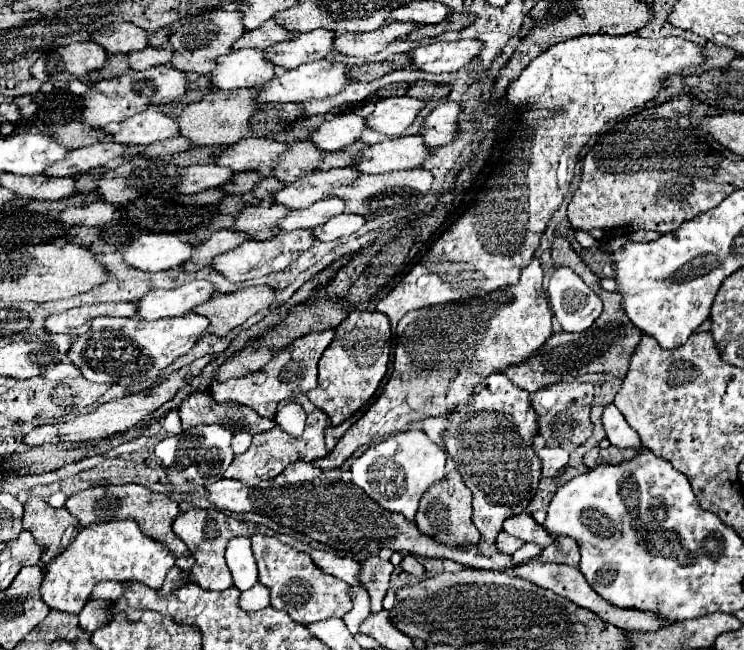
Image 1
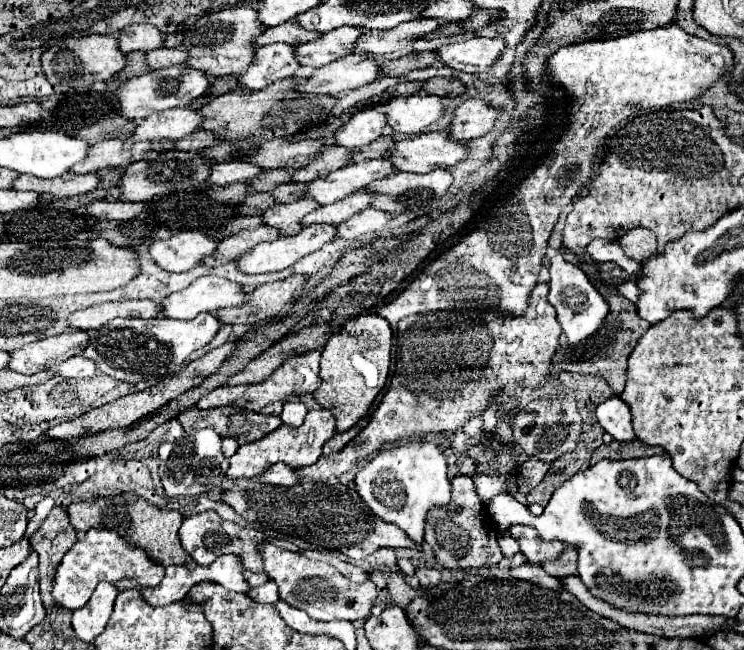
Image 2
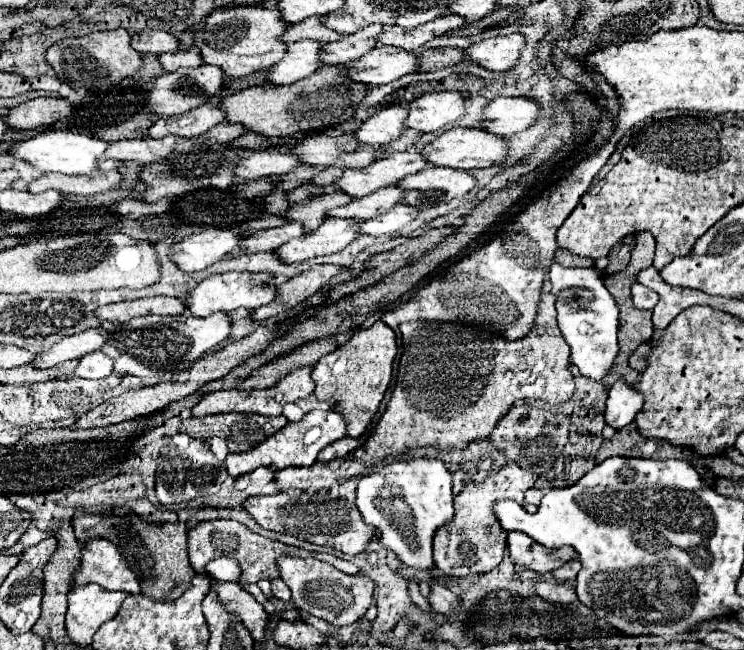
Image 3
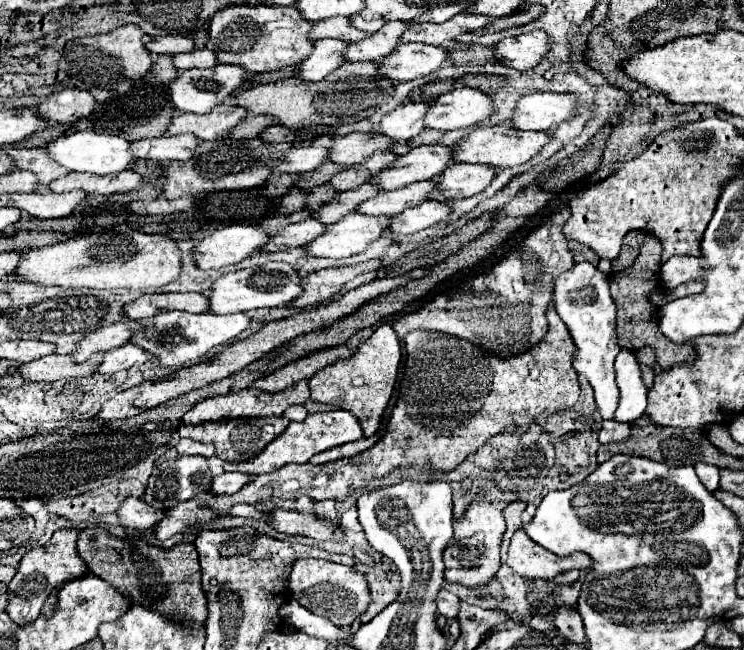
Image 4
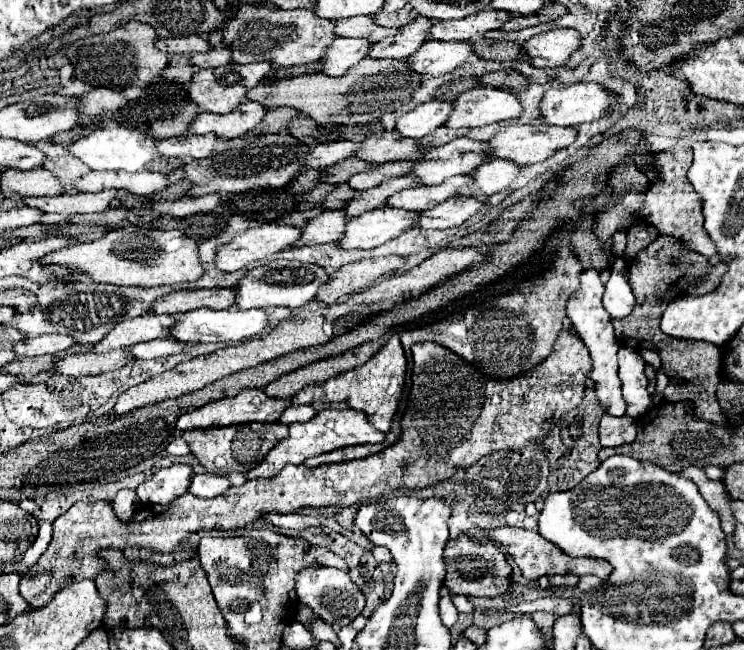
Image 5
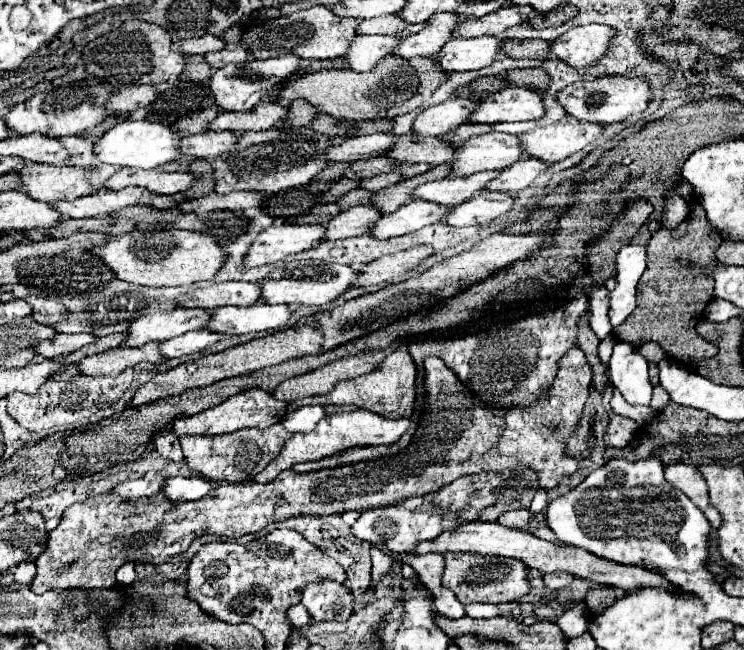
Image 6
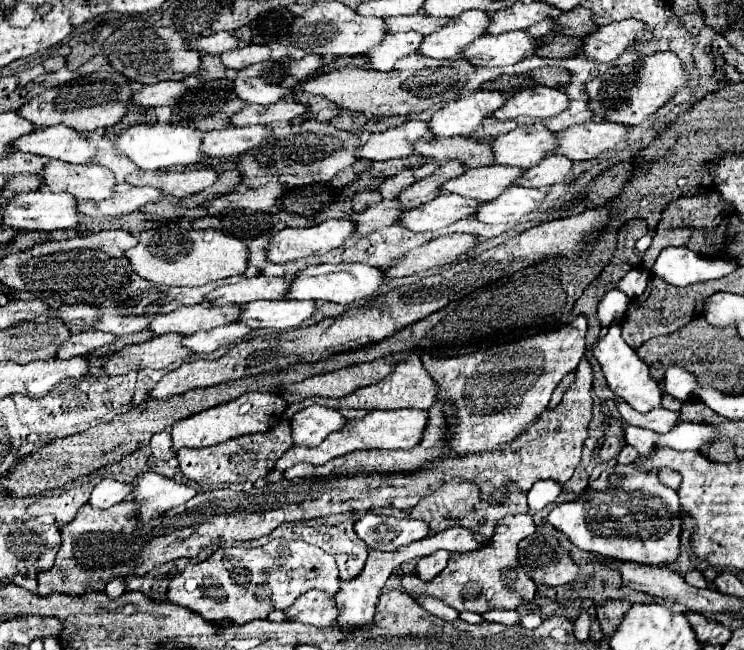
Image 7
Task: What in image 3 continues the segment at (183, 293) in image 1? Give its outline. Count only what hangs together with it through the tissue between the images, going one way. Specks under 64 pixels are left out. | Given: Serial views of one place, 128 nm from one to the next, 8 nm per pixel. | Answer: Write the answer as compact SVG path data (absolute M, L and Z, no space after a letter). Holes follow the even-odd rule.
M224 272L224 274L214 274L202 280L188 296L186 306L192 316L208 316L212 312L232 312L236 308L260 308L266 306L276 298L276 286L274 286L274 276L266 272Z

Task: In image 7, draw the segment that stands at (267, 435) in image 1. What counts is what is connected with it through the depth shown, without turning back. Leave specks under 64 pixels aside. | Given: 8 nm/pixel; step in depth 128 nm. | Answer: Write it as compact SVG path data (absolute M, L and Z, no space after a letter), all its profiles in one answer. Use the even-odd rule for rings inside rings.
M418 408L374 410L360 420L350 420L344 430L328 436L318 448L292 446L278 460L276 468L286 470L286 468L290 468L292 464L298 464L298 462L310 462L310 464L318 466L318 464L326 464L332 458L346 456L348 452L354 452L354 450L408 450L408 448L416 448L416 444L420 444L420 436L424 436L426 426L428 426L428 412L426 410L418 410Z

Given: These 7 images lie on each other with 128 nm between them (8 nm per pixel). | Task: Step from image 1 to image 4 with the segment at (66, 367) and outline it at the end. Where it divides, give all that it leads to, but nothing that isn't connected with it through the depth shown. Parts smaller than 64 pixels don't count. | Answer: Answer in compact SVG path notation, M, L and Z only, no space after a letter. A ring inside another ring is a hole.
M124 344L124 346L104 354L104 360L102 360L98 372L114 374L118 370L128 370L134 364L144 364L146 360L150 360L148 352L144 352L142 348L134 348L134 344Z

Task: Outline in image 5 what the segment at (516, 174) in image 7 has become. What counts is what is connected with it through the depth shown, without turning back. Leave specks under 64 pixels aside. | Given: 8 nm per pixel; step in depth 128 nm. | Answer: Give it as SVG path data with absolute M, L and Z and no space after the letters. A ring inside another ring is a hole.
M454 176L442 184L436 186L418 186L410 190L402 190L396 196L388 198L388 206L404 208L404 210L428 210L436 204L442 204L442 200L450 200L458 194L462 186L472 184L472 176Z

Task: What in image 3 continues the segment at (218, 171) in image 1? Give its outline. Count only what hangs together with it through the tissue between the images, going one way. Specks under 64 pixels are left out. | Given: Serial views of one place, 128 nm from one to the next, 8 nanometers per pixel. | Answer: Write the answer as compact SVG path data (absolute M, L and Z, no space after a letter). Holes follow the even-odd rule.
M274 148L268 150L258 150L252 156L244 158L234 174L244 180L254 180L254 178L266 178L266 176L282 176L292 172L292 168L298 168L302 160L290 152L280 152Z

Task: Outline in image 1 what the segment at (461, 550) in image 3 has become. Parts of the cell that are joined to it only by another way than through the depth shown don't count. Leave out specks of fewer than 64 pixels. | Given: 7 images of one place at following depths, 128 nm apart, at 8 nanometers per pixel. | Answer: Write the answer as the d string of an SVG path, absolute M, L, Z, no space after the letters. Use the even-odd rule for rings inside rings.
M542 448L538 456L542 462L542 478L552 478L568 462L568 452L560 448ZM454 470L444 476L440 484L434 484L420 500L420 508L416 512L416 526L426 536L436 538L440 544L448 544L454 548L466 548L480 542L480 532L472 524L472 492L464 484L462 476Z

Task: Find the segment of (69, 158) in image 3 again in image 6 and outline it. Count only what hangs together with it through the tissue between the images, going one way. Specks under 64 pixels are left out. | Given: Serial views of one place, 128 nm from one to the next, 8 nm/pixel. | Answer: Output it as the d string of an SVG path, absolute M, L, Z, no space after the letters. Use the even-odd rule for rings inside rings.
M124 120L122 124L116 124L112 130L108 130L96 142L94 152L106 164L118 164L118 166L154 170L154 168L160 168L160 166L164 166L164 164L180 158L180 140L182 140L180 134L170 132L170 126L164 126L160 122Z

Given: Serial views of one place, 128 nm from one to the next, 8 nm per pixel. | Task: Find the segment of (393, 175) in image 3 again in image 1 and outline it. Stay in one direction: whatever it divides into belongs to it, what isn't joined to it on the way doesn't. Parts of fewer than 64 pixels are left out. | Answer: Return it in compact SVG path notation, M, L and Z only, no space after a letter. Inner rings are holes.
M354 166L336 168L328 172L310 172L308 176L302 176L294 184L286 184L284 190L274 194L274 200L292 210L310 208L314 202L328 198L336 188L352 184L358 176L362 174Z

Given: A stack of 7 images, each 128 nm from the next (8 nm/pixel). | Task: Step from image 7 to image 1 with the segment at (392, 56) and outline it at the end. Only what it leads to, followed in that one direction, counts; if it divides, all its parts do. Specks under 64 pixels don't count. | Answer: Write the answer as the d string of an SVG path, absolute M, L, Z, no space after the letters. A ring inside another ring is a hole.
M244 48L234 50L228 56L220 56L218 66L212 72L212 84L222 90L260 88L280 72L284 72L284 68L272 64L264 56L264 50Z

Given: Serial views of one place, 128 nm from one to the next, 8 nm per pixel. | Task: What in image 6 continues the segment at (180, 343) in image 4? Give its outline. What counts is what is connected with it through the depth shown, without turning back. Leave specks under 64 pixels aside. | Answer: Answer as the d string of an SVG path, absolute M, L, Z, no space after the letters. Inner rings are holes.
M256 304L248 308L240 306L222 306L216 308L208 330L224 332L224 334L250 334L250 332L264 332L264 330L278 330L284 328L288 318L292 316L292 306L272 306L272 304Z

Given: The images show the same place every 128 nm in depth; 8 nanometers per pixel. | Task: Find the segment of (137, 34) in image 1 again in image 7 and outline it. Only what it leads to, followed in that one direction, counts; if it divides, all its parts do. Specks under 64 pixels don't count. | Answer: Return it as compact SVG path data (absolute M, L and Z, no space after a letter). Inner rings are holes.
M218 32L218 34L212 34L212 36L206 36L206 38L198 38L198 40L192 40L188 44L192 50L198 50L200 54L224 54L228 50L236 50L240 46L240 40L230 34L230 32Z

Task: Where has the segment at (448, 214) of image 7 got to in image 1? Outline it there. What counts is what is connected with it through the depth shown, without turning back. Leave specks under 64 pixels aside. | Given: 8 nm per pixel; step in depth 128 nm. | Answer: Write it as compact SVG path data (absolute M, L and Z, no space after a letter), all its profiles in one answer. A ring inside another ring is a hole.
M292 230L292 232L280 232L280 236L276 234L272 240L248 240L244 244L240 244L238 248L224 252L220 256L214 258L212 266L224 274L230 282L244 282L244 280L252 280L252 278L260 278L266 276L270 272L280 272L286 270L298 256L302 256L312 244L314 244L314 234L312 230Z

